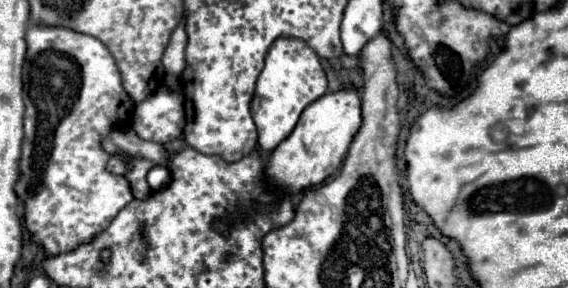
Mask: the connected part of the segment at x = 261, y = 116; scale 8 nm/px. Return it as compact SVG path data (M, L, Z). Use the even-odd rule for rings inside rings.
M276 38L268 48L264 70L258 76L250 112L258 130L258 146L266 152L274 150L296 126L302 110L326 94L326 74L316 52L298 38Z

